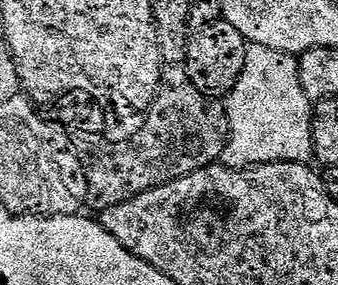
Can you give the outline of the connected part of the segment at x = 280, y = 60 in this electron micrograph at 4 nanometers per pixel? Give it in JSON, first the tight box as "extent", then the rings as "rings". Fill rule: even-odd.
{"extent":[220,45,314,170],"rings":[[[249,45],[243,76],[239,76],[235,88],[223,102],[229,121],[229,138],[223,148],[220,165],[229,166],[232,170],[248,170],[251,166],[262,166],[272,162],[309,164],[314,161],[311,140],[313,107],[309,97],[303,92],[303,84],[299,84],[297,64],[298,59],[294,55],[275,52],[275,48]]]}

